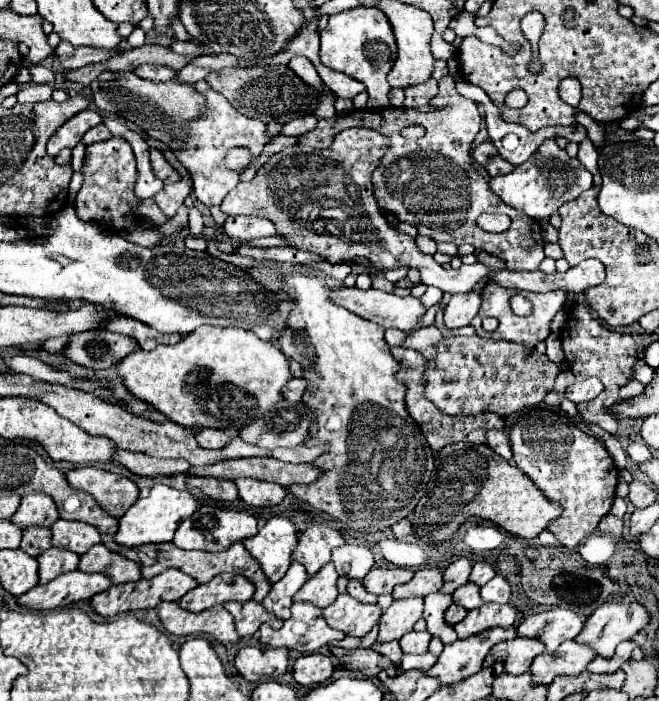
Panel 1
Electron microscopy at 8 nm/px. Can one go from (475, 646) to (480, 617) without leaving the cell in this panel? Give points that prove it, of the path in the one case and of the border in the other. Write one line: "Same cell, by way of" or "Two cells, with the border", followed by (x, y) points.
Two cells, with the border (459, 639), (469, 639), (469, 636), (480, 635), (481, 632), (492, 631), (492, 629), (496, 627), (504, 629), (514, 627)

